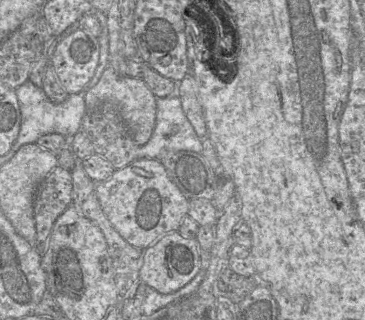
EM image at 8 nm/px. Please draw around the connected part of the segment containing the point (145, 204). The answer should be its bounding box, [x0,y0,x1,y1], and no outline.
[95,158,189,249]

